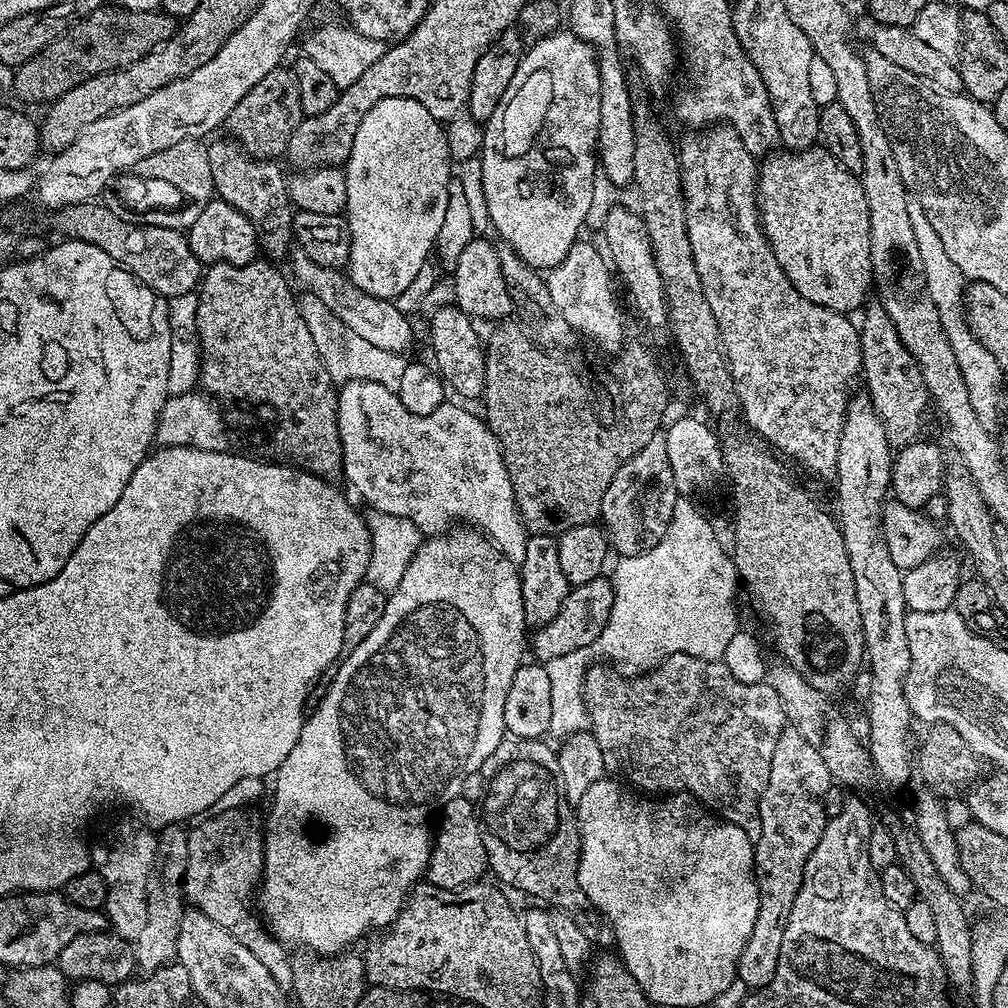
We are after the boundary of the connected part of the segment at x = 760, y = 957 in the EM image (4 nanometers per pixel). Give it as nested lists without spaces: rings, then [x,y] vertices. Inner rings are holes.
[[[785,727],[778,738],[778,746],[774,746],[774,758],[770,762],[770,782],[760,799],[760,837],[754,842],[756,885],[760,891],[758,918],[754,918],[754,930],[750,930],[746,946],[742,946],[742,954],[736,967],[736,979],[746,982],[749,990],[764,988],[774,978],[774,970],[778,970],[778,954],[782,954],[782,934],[786,934],[790,910],[794,898],[798,898],[806,862],[810,854],[814,854],[818,838],[822,838],[822,830],[826,823],[823,798],[833,784],[830,770],[826,770],[826,762],[822,762],[822,755],[816,746],[807,741],[798,730]]]

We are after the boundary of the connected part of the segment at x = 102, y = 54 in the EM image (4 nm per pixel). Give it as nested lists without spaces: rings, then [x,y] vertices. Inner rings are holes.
[[[101,6],[86,18],[82,18],[70,30],[66,30],[46,50],[34,54],[30,62],[16,69],[12,92],[24,104],[40,104],[57,100],[66,90],[86,82],[103,72],[125,68],[138,58],[150,54],[166,43],[178,27],[177,17],[168,12],[139,12],[115,6]]]

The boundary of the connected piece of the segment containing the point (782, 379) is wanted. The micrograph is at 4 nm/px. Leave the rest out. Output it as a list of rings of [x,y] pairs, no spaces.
[[[721,122],[715,126],[709,126],[693,131],[688,134],[688,137],[684,141],[679,141],[678,155],[680,157],[680,181],[682,182],[682,190],[684,191],[684,213],[686,214],[686,230],[688,231],[688,237],[690,238],[690,250],[692,251],[692,257],[694,258],[694,266],[698,266],[698,278],[702,278],[702,290],[706,294],[706,302],[710,302],[710,310],[714,314],[714,322],[718,322],[718,330],[720,331],[720,337],[724,343],[724,355],[728,357],[728,368],[732,372],[734,378],[734,386],[736,387],[736,393],[740,399],[740,410],[743,419],[746,421],[747,427],[751,429],[753,433],[762,437],[777,453],[789,456],[792,460],[797,460],[802,467],[808,472],[813,472],[816,476],[828,476],[831,477],[836,470],[836,463],[838,462],[838,442],[842,442],[842,430],[844,429],[844,419],[848,413],[848,402],[850,399],[850,393],[853,391],[852,379],[859,377],[862,372],[862,361],[860,358],[860,328],[857,325],[852,325],[847,315],[842,312],[835,312],[834,310],[826,310],[826,306],[818,306],[814,302],[810,302],[810,298],[802,298],[802,294],[798,294],[798,290],[790,282],[790,278],[786,278],[786,274],[782,270],[782,266],[778,266],[778,258],[774,258],[774,250],[768,245],[768,239],[764,237],[764,233],[760,226],[760,209],[756,203],[756,181],[758,179],[758,164],[754,159],[751,152],[746,150],[746,146],[742,142],[742,138],[733,128],[728,127],[727,124]]]

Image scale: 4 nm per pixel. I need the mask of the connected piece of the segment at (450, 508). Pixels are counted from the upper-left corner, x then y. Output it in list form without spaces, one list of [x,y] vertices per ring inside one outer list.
[[[359,378],[349,379],[345,384],[348,385],[345,388],[341,387],[336,397],[338,430],[340,431],[342,458],[344,459],[342,476],[345,481],[348,479],[349,486],[369,504],[367,507],[377,512],[385,512],[391,516],[406,518],[410,522],[414,522],[414,526],[418,526],[418,530],[425,537],[439,536],[441,532],[449,531],[457,522],[463,522],[465,525],[471,526],[487,536],[499,548],[500,553],[506,559],[519,566],[522,558],[526,558],[526,542],[530,533],[525,528],[524,519],[520,517],[520,511],[516,505],[514,486],[510,482],[510,474],[506,470],[504,451],[500,449],[500,443],[496,441],[496,436],[488,429],[487,423],[477,413],[476,417],[470,409],[459,408],[458,405],[452,404],[452,402],[445,402],[442,406],[438,406],[438,410],[434,410],[434,414],[410,414],[410,410],[406,410],[406,406],[402,406],[402,402],[391,388],[382,386],[378,382],[370,382]]]

